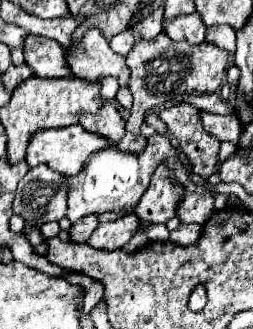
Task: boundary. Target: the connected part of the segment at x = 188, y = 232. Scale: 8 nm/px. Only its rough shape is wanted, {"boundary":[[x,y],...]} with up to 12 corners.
{"boundary":[[197,223],[179,225],[169,241],[175,245],[195,243],[203,227]]}

